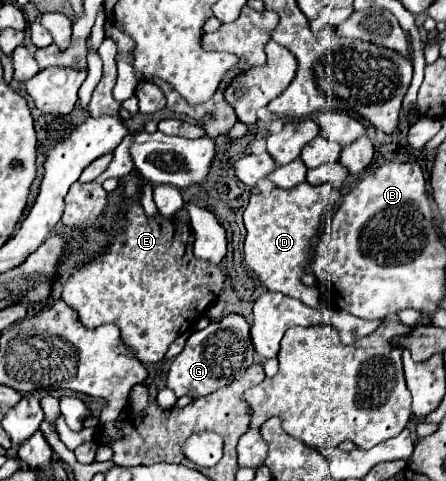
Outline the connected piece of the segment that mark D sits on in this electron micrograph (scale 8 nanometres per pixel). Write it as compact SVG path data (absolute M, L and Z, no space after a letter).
M307 182L299 184L293 190L273 188L271 194L253 194L249 204L243 212L247 236L245 236L245 264L247 270L253 272L267 290L283 292L287 296L299 298L307 306L319 308L321 294L317 286L305 286L301 276L309 260L313 258L313 238L319 234L321 216L327 212L329 206L341 200L341 192L335 190L331 184L311 186Z

